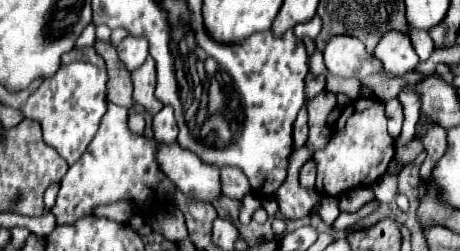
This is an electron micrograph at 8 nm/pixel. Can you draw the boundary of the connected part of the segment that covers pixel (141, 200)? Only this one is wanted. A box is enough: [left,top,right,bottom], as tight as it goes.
[52,102,174,224]

